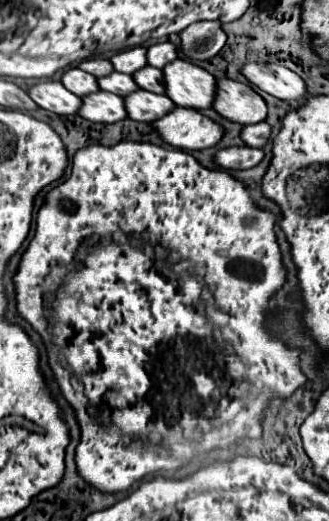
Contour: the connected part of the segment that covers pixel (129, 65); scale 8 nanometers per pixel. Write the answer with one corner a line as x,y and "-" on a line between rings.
132,47
132,49
120,51
118,55
112,55
108,61
112,63
114,71
132,75
146,65
146,49
144,47

